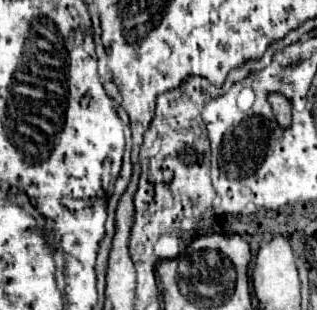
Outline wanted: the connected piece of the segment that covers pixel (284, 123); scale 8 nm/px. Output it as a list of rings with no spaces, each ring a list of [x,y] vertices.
[[[272,93],[268,96],[271,106],[274,106],[276,120],[282,128],[288,128],[292,121],[292,106],[288,99],[280,96],[280,93]]]

